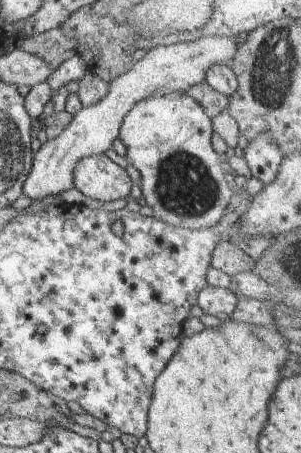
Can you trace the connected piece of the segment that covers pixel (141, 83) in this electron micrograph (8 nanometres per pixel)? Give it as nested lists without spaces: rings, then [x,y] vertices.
[[[197,35],[193,42],[179,42],[161,45],[159,42],[145,57],[133,64],[125,75],[109,82],[109,93],[91,107],[83,106],[74,114],[71,125],[59,137],[47,140],[34,154],[33,165],[23,184],[23,196],[33,201],[47,195],[59,195],[74,187],[73,170],[84,157],[101,155],[113,147],[113,141],[120,134],[122,122],[127,114],[143,99],[152,95],[185,92],[189,87],[205,80],[209,67],[225,65],[234,59],[243,38],[222,38]]]

